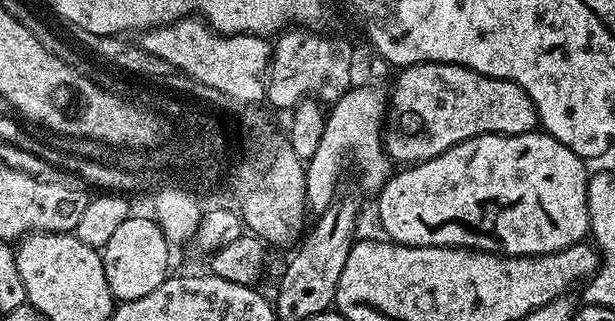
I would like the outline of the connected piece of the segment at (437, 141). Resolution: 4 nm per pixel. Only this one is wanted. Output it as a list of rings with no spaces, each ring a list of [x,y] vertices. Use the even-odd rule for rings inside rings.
[[[417,63],[397,72],[394,92],[388,95],[388,122],[384,127],[386,154],[398,165],[423,163],[477,135],[523,135],[539,126],[536,105],[512,81],[488,77],[451,63]]]

